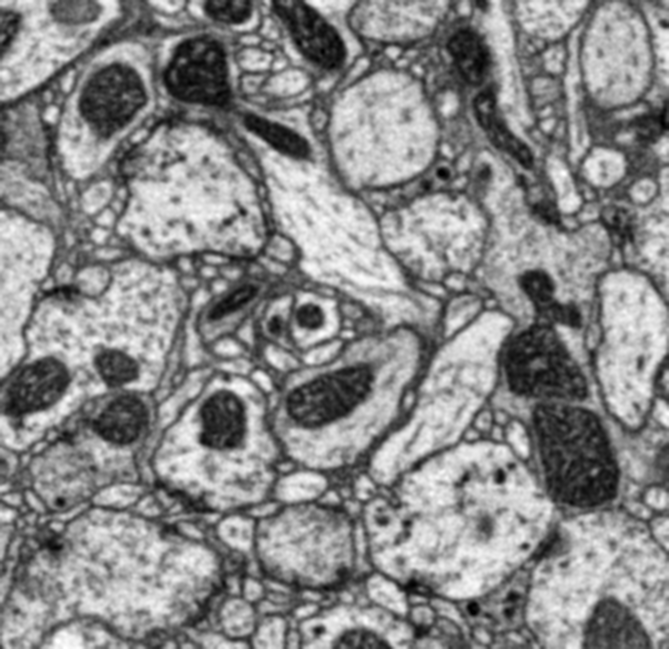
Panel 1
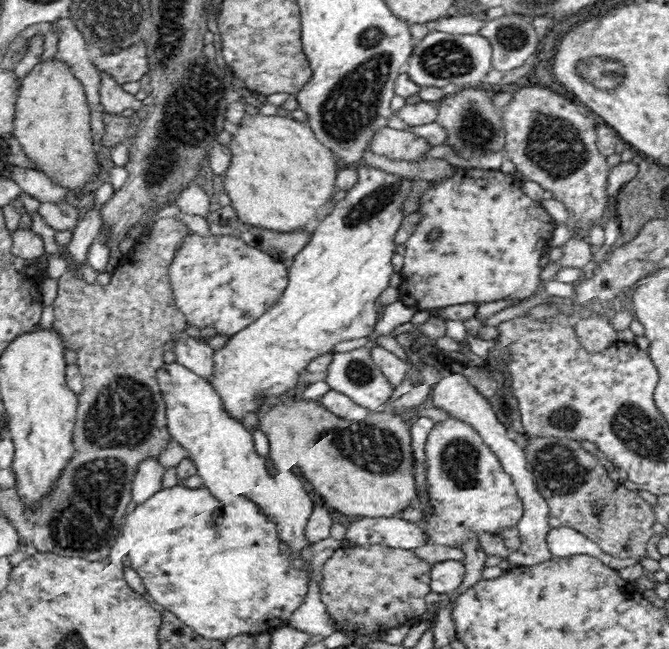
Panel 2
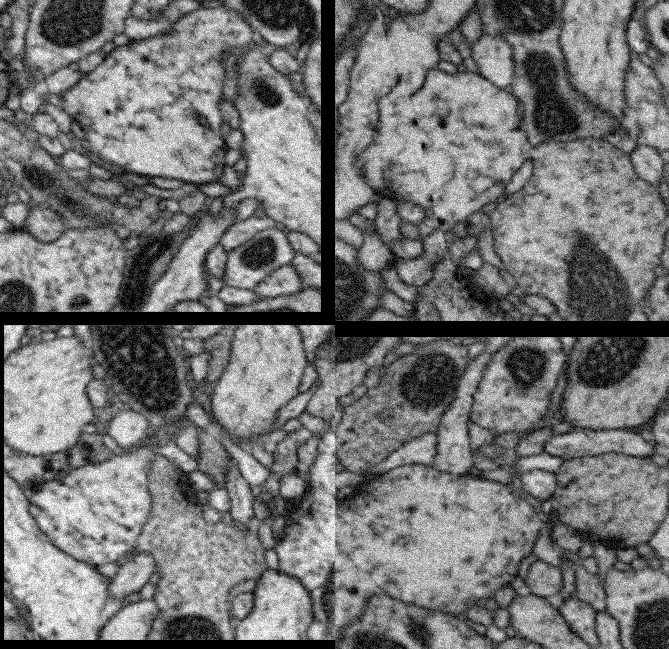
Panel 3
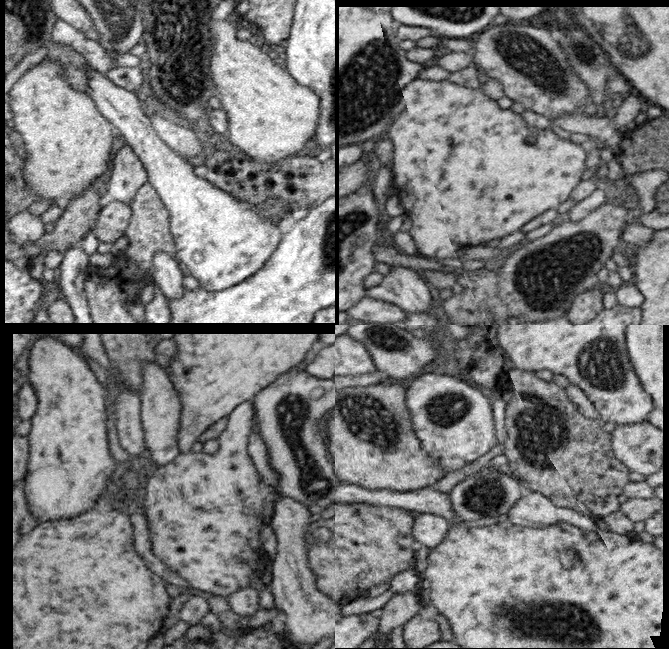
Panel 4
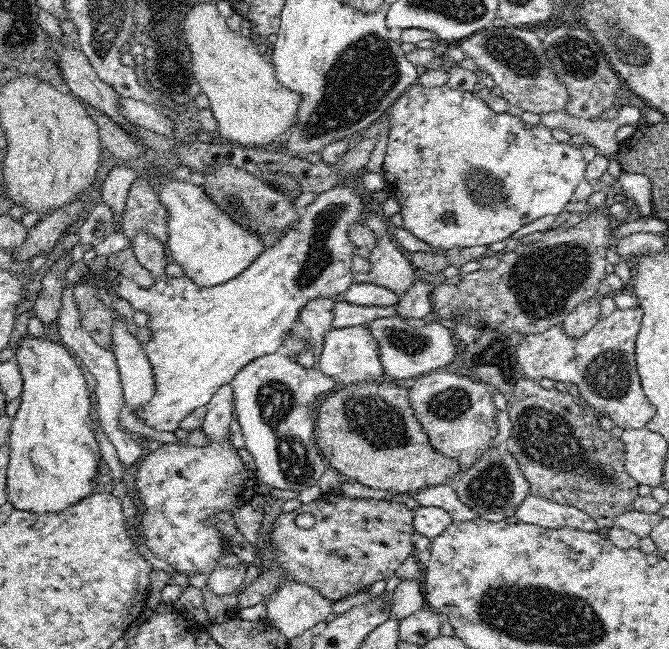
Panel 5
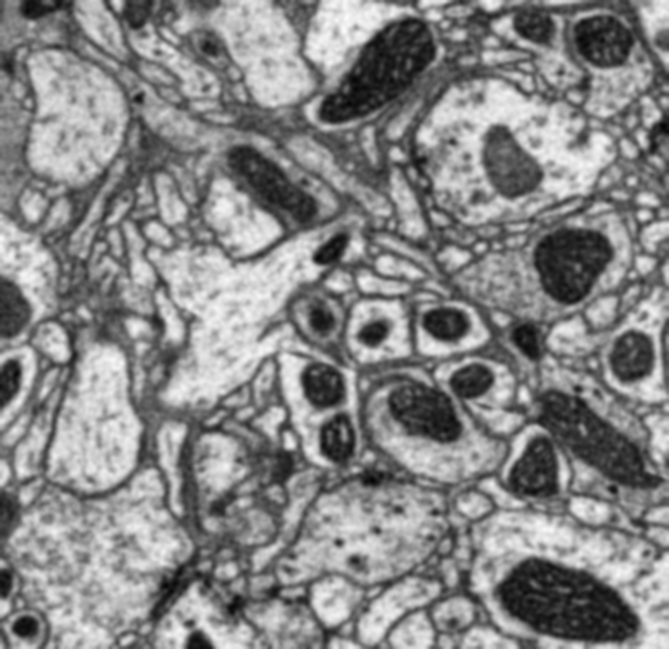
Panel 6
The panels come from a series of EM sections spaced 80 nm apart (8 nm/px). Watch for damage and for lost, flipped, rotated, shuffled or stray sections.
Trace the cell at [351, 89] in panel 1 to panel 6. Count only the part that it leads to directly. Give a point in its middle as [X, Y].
[258, 33]

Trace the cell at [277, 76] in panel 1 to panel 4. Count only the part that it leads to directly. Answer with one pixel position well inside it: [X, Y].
[469, 173]

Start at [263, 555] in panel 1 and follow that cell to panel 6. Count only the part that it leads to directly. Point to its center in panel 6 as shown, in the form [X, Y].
[377, 528]

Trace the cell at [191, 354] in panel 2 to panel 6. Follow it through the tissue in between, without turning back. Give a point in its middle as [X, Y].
[172, 209]

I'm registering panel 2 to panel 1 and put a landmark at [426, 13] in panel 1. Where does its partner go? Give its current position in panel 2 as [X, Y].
[245, 65]

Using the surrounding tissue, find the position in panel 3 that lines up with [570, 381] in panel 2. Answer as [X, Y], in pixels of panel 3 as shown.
[71, 263]

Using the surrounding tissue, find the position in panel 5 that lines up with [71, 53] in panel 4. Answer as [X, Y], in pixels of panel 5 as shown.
[61, 49]

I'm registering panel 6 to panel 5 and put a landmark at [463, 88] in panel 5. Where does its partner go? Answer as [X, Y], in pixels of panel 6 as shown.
[497, 67]

